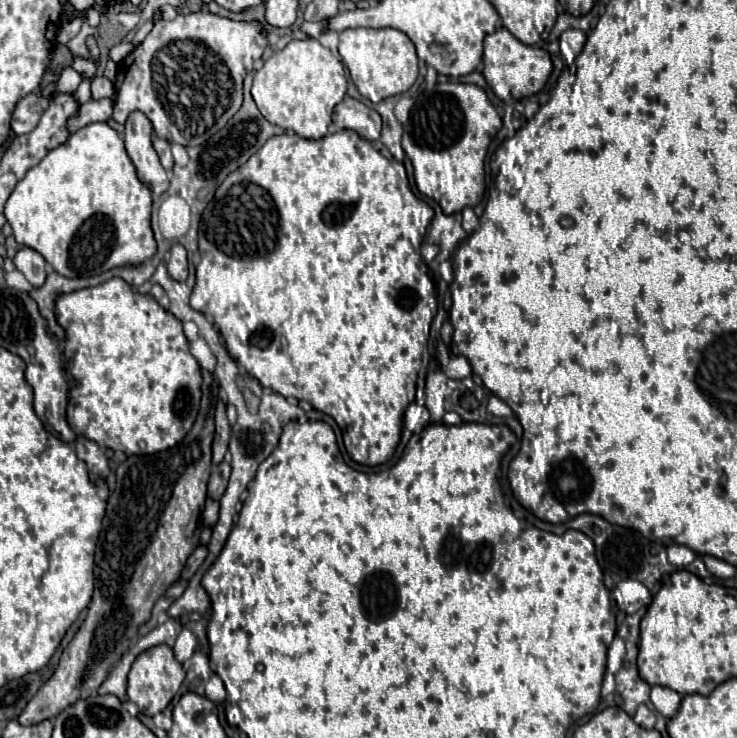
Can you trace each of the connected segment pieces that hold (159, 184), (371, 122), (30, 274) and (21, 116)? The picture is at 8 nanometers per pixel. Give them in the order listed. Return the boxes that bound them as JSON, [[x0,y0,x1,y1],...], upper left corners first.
[[124,112,170,196],[332,96,382,142],[14,246,46,288],[12,94,50,134]]

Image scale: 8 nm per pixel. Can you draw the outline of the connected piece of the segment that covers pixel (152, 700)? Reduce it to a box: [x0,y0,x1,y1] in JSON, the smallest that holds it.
[126,644,186,716]

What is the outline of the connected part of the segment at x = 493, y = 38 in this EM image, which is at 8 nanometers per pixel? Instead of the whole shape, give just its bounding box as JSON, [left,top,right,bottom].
[482,28,552,101]

